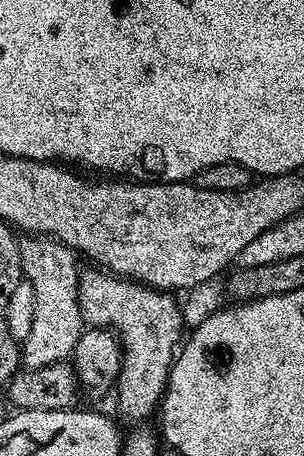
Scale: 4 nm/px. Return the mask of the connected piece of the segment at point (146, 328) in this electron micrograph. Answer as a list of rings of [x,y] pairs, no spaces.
[[[105,271],[80,274],[77,282],[77,302],[81,308],[81,320],[86,326],[112,331],[121,351],[121,370],[115,382],[117,409],[133,421],[141,421],[158,412],[165,388],[169,383],[169,372],[179,349],[181,337],[181,309],[172,292],[146,287]]]

